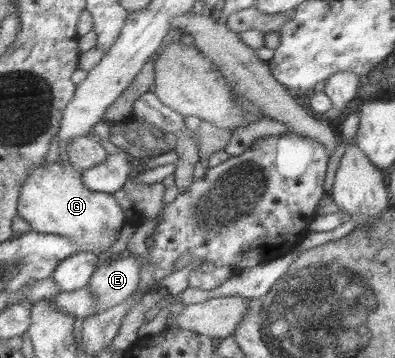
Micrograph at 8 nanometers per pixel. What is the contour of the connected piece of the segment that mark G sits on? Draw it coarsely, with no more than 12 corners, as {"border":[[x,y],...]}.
{"border":[[45,163],[20,216],[35,231],[107,253],[129,223],[84,170]]}

